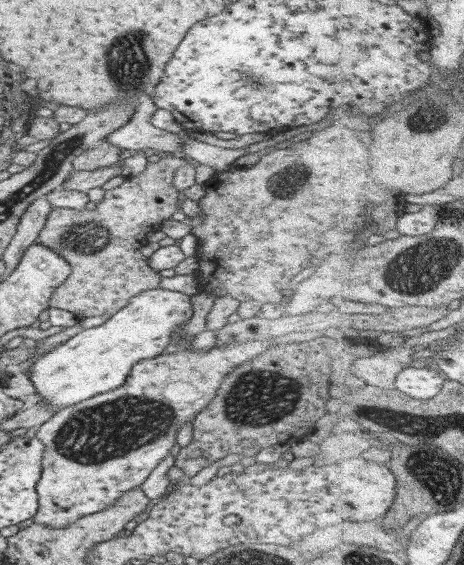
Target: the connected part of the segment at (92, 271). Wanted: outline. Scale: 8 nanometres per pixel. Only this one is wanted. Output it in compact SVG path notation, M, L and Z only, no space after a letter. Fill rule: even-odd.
M164 155L161 158L152 158L145 164L145 168L142 170L142 172L136 174L135 176L127 177L117 187L104 191L102 200L96 203L94 209L90 211L87 211L85 208L76 209L52 207L51 211L47 214L45 223L40 229L38 236L35 238L34 243L43 244L48 248L55 250L60 256L62 256L62 258L67 260L67 263L71 266L71 271L70 274L52 291L49 300L50 307L59 308L60 310L67 310L67 312L74 314L74 316L79 319L104 315L108 315L110 317L112 314L118 312L118 310L120 310L120 308L122 308L127 303L127 300L132 298L132 296L136 296L142 291L147 291L158 286L161 276L152 267L148 266L145 257L143 257L141 254L136 254L136 250L134 250L134 248L136 248L136 244L140 244L140 238L142 238L142 242L146 242L146 234L148 234L148 232L153 233L156 232L156 230L159 230L160 223L163 220L166 220L166 218L170 218L170 216L174 214L174 211L178 210L178 191L172 186L172 177L178 168L186 166L187 163L191 164L189 159L182 157L181 155ZM128 238L134 238L134 240L138 240L138 242L132 242L132 244L130 244L130 246L132 246L132 250L134 250L134 256L128 256Z

